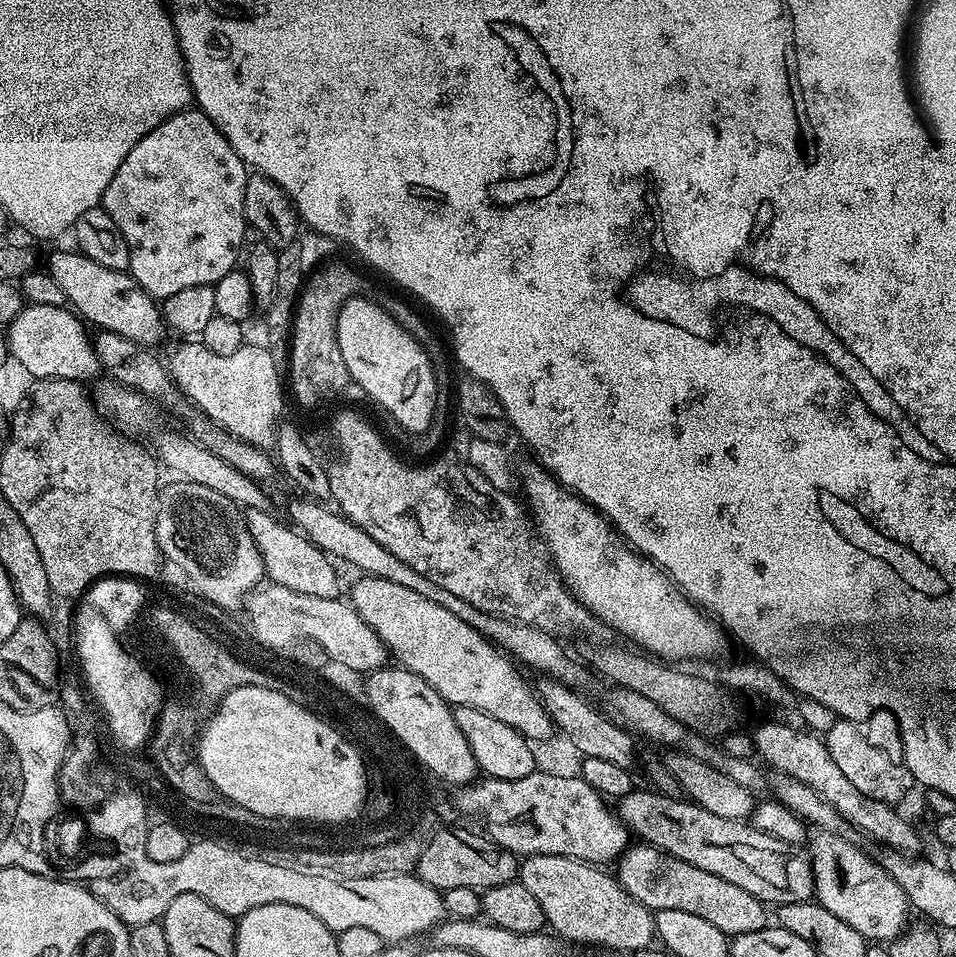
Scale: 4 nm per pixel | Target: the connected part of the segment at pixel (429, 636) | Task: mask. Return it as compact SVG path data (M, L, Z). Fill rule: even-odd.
M377 576L359 577L360 581L352 588L350 603L354 611L366 621L378 634L378 638L389 653L394 657L395 663L401 668L408 668L418 678L430 682L434 690L453 706L474 706L474 710L486 710L486 714L494 714L498 722L506 722L506 726L514 726L530 742L540 741L553 735L554 727L551 718L544 710L537 693L519 676L516 667L507 655L487 637L481 635L476 629L462 618L450 614L438 602L430 602L430 598L422 598L422 594L414 594L414 590L406 590L406 586L398 586L394 582L386 582L386 578Z

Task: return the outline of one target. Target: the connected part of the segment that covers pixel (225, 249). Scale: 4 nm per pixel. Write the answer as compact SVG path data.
M189 106L183 112L176 112L170 118L166 118L166 122L162 122L154 130L150 130L150 134L146 134L146 138L142 138L142 142L138 142L138 146L134 146L134 150L130 150L130 154L126 154L126 162L122 162L122 166L118 166L118 174L114 174L114 178L110 178L110 186L106 186L102 206L106 210L106 214L110 214L110 218L114 218L118 230L122 230L122 238L126 238L126 246L130 250L128 272L143 292L153 298L163 298L170 294L178 294L178 290L187 290L190 286L206 286L207 284L214 286L223 276L234 271L237 267L236 259L239 256L241 259L242 249L245 247L244 203L246 202L246 182L249 175L250 172L244 159L232 149L230 142L226 142L226 138L218 130L218 126L214 126L214 122L210 122L210 118L206 118L206 114L195 106Z

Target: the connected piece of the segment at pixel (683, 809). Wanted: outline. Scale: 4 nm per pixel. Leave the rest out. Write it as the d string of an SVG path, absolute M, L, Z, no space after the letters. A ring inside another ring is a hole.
M633 790L618 800L620 804L618 817L628 827L633 837L639 838L645 844L651 844L653 848L668 852L682 862L690 862L690 866L698 866L698 870L710 870L710 874L718 874L718 878L726 878L726 882L742 886L742 890L754 894L754 898L764 901L765 905L797 904L803 900L813 899L812 862L803 847L778 842L778 838L762 834L752 827L751 823L743 820L731 821L730 818L718 818L688 798L675 800L655 790L647 791Z

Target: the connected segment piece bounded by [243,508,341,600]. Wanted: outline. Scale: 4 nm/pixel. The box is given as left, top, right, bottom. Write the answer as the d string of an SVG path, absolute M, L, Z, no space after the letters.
M249 508L243 513L243 518L264 563L265 577L271 583L286 586L286 590L298 590L298 594L310 594L314 598L335 600L341 595L337 565L321 548L297 532L291 523L275 520L264 508Z

